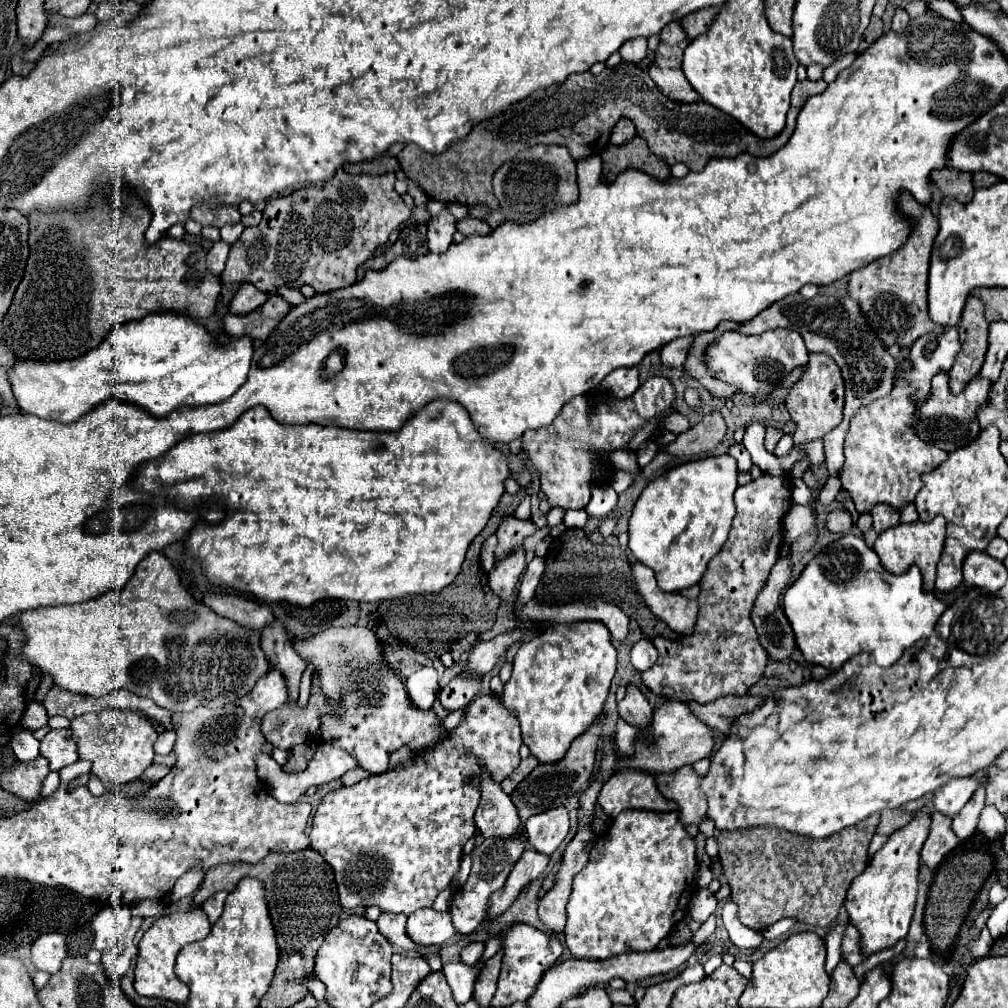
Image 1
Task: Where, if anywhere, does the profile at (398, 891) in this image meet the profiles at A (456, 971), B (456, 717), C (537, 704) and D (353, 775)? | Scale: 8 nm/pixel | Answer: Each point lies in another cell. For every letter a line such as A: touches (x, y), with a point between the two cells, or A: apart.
A: apart
B: touches (462, 722)
C: touches (513, 716)
D: touches (359, 781)

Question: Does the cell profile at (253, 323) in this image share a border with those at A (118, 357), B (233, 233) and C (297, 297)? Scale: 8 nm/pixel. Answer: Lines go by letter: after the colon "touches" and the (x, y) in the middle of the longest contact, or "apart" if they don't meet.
A: touches (239, 335)
B: apart
C: touches (285, 299)

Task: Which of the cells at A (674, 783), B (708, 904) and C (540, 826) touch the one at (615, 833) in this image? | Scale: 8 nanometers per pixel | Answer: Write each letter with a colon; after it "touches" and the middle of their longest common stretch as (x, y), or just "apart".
A: touches (680, 820)
B: touches (689, 901)
C: apart

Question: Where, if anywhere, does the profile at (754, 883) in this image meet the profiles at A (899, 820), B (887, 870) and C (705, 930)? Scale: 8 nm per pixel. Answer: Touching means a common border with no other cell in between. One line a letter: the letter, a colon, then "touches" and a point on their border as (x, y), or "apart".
A: touches (878, 822)
B: touches (853, 879)
C: apart

